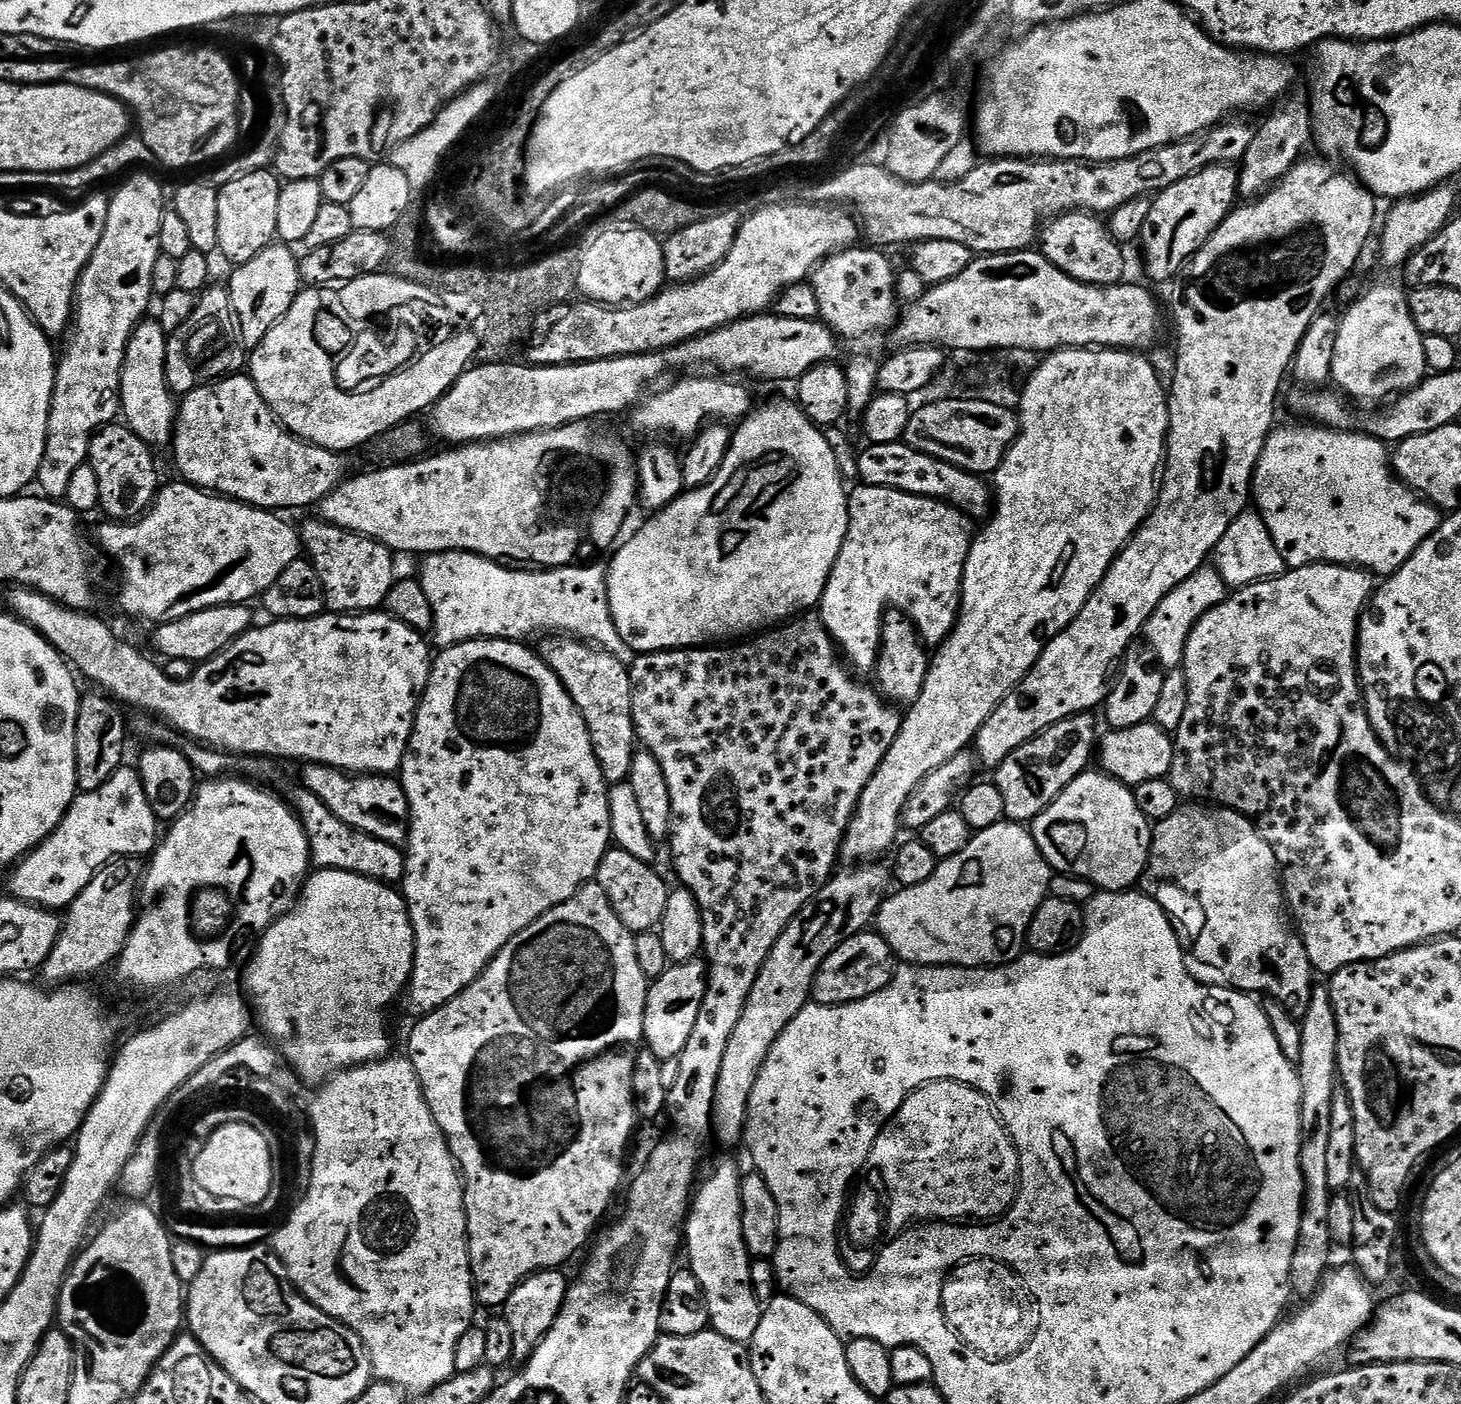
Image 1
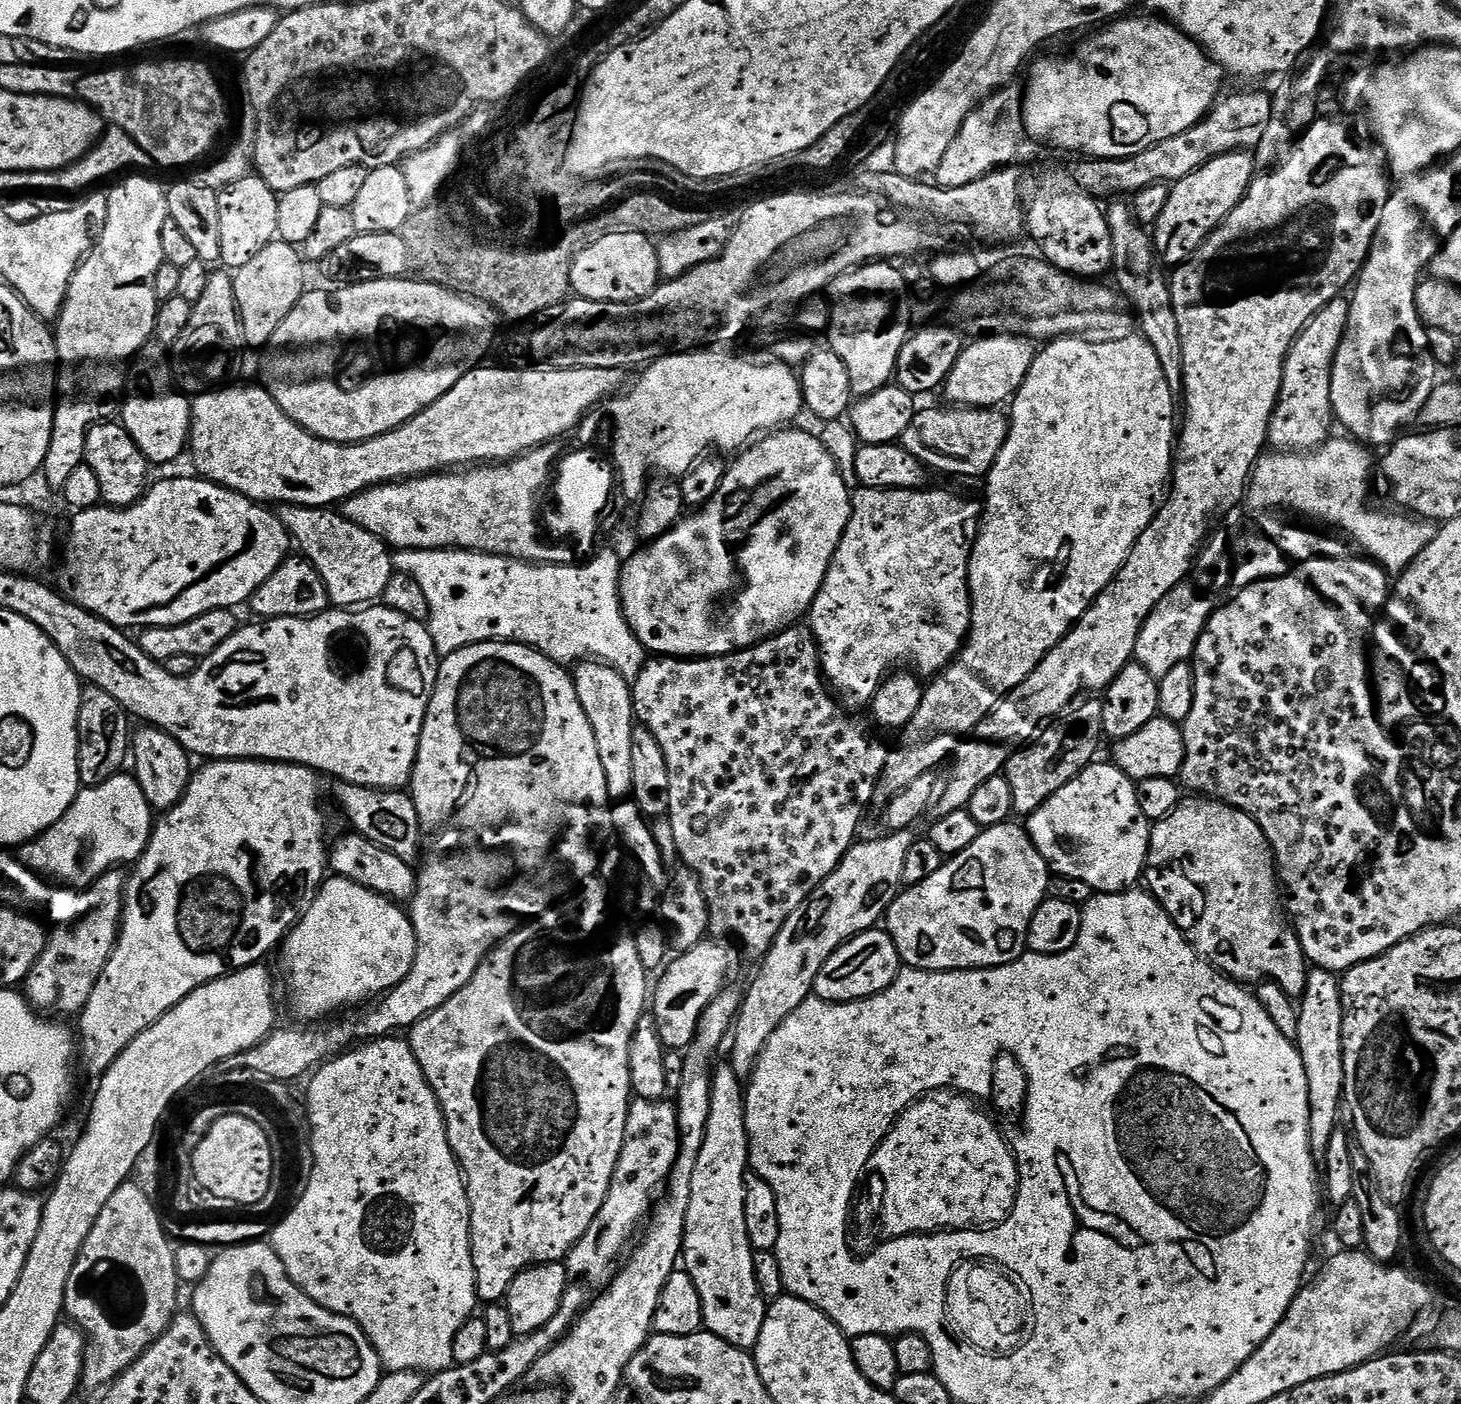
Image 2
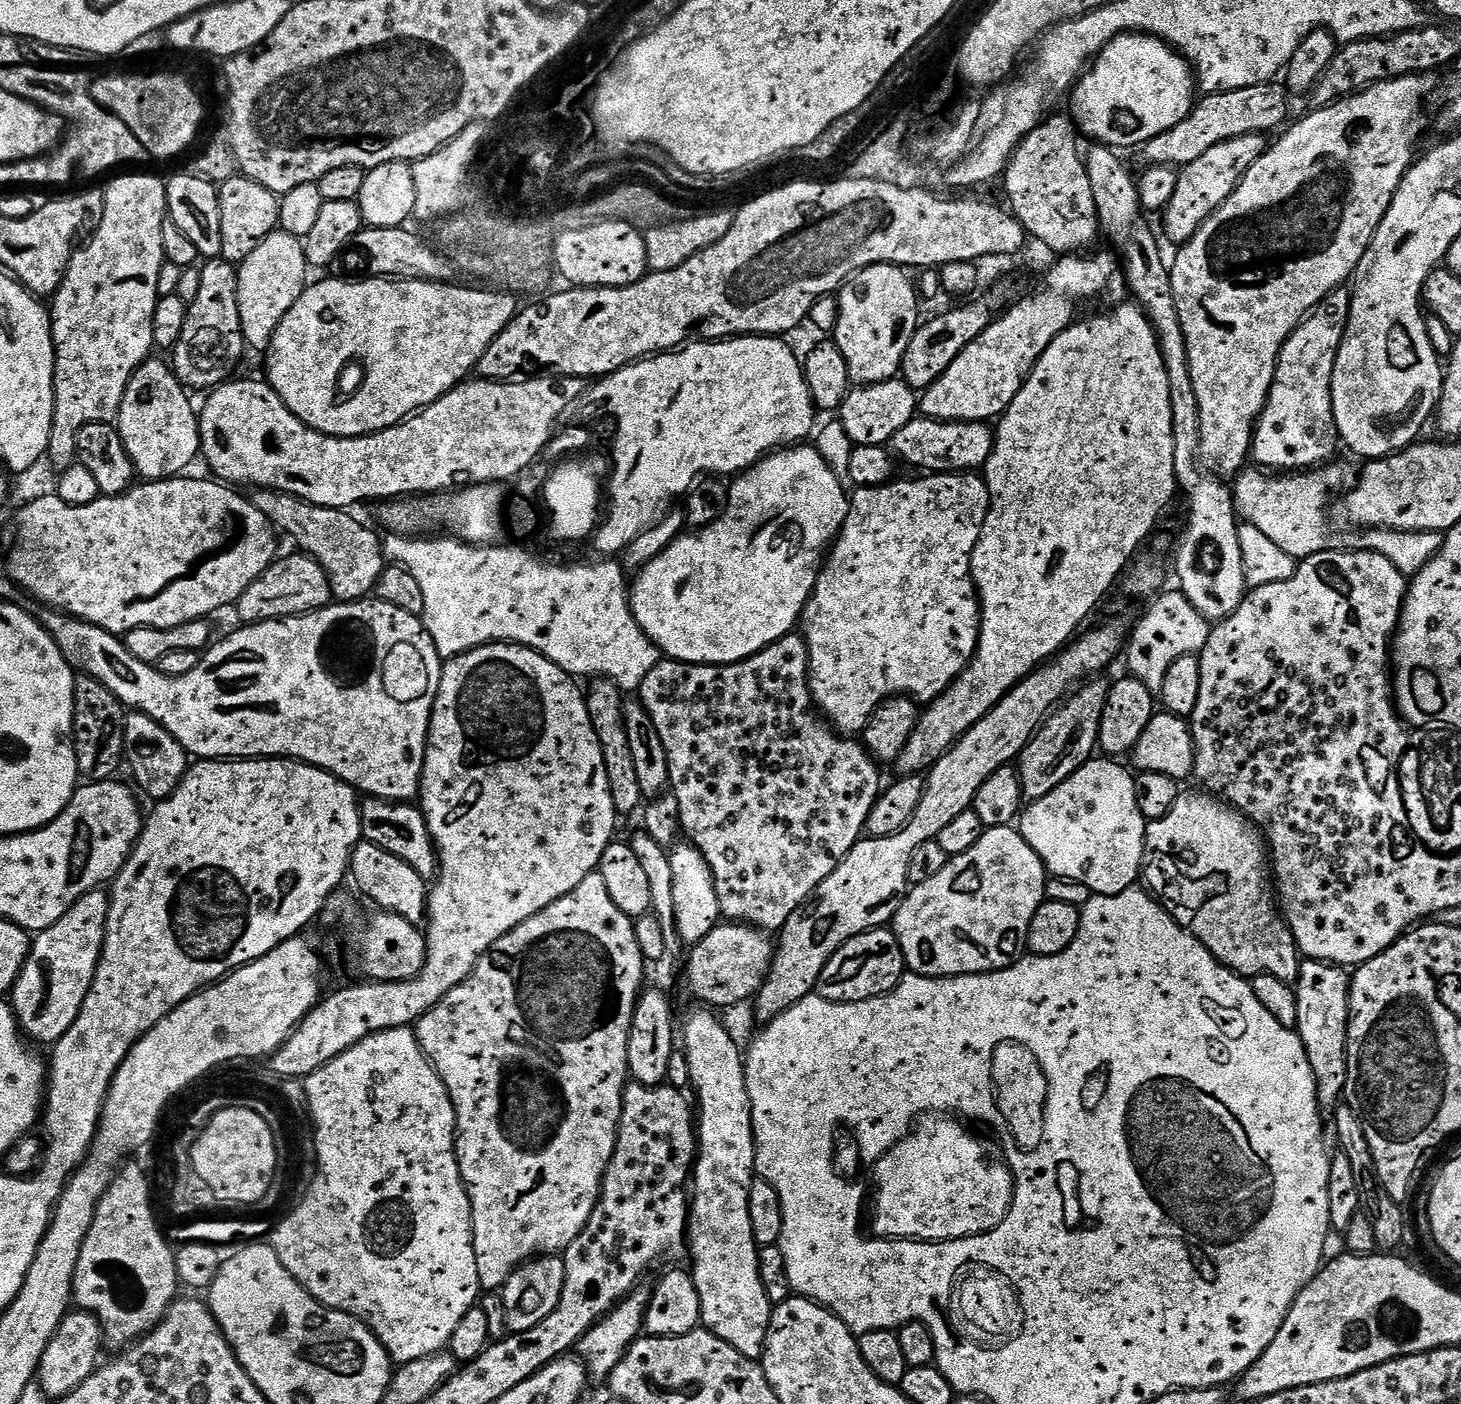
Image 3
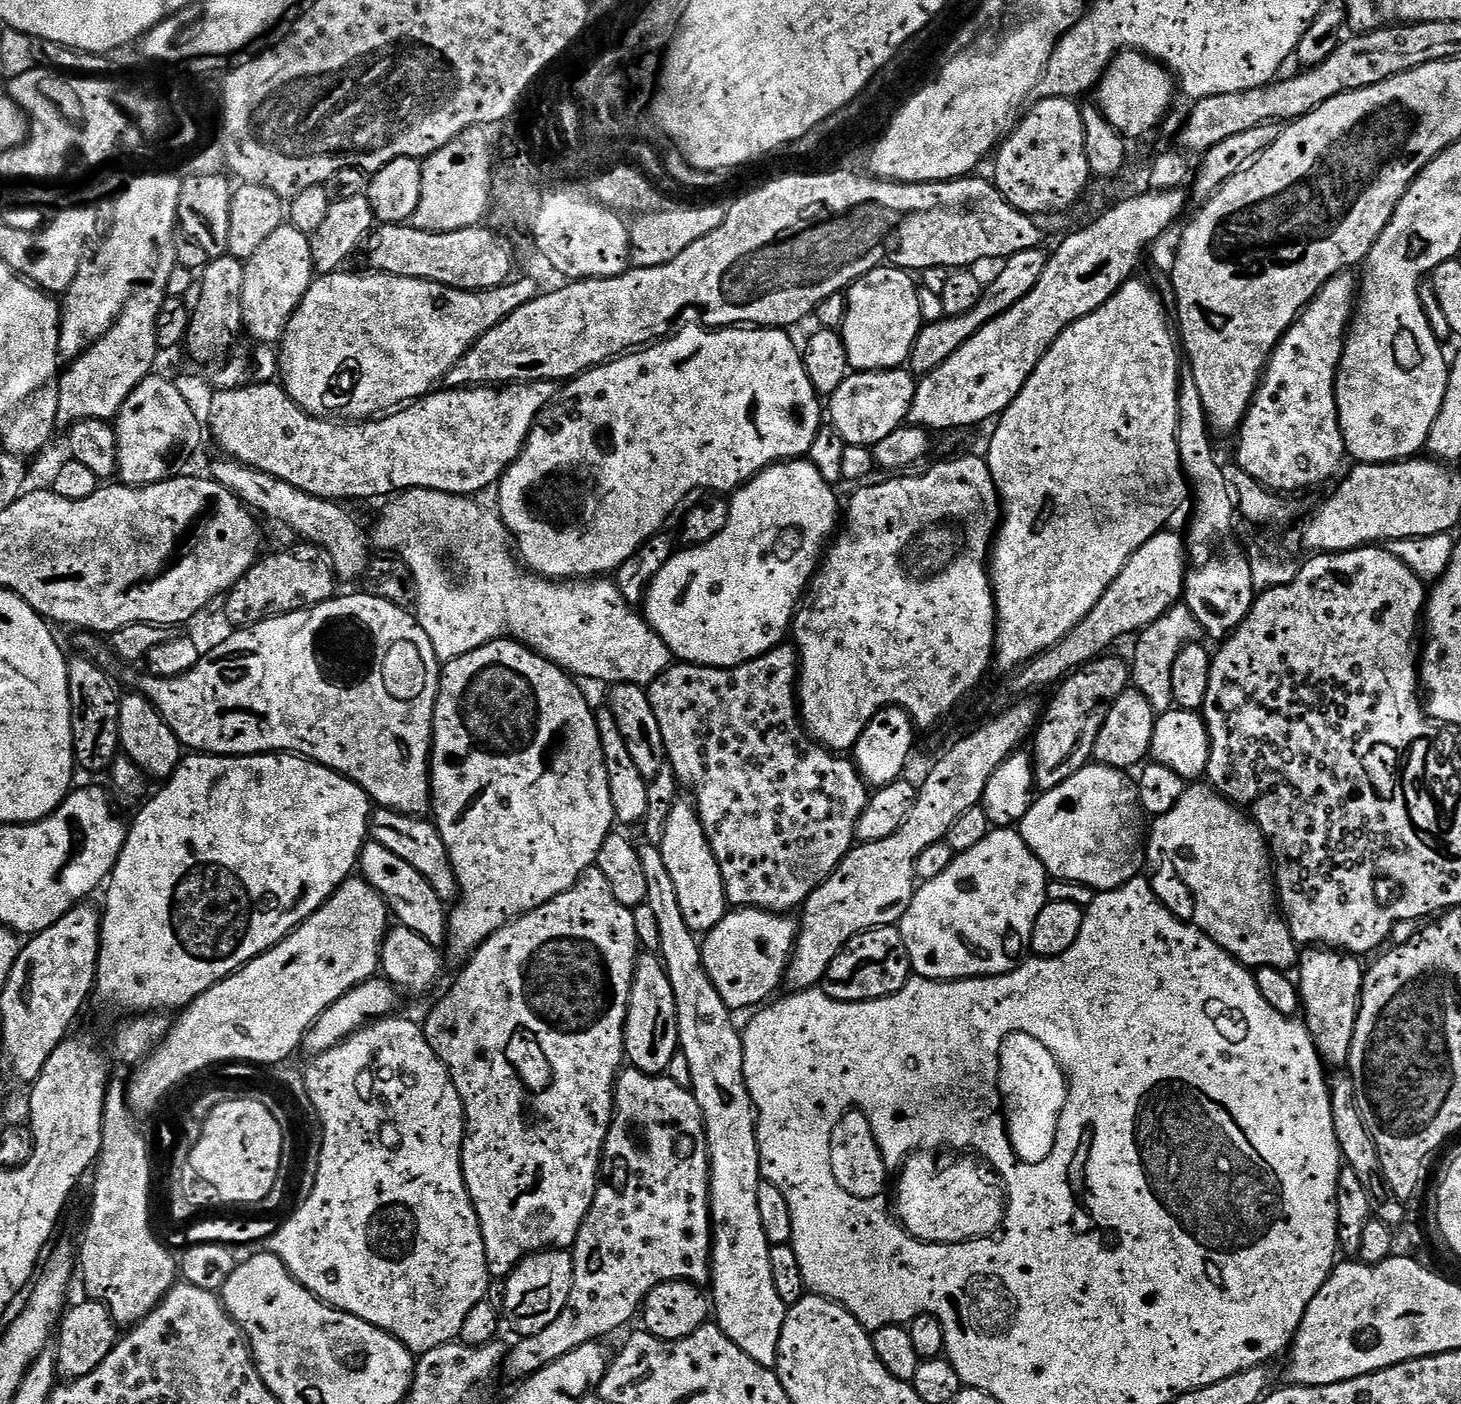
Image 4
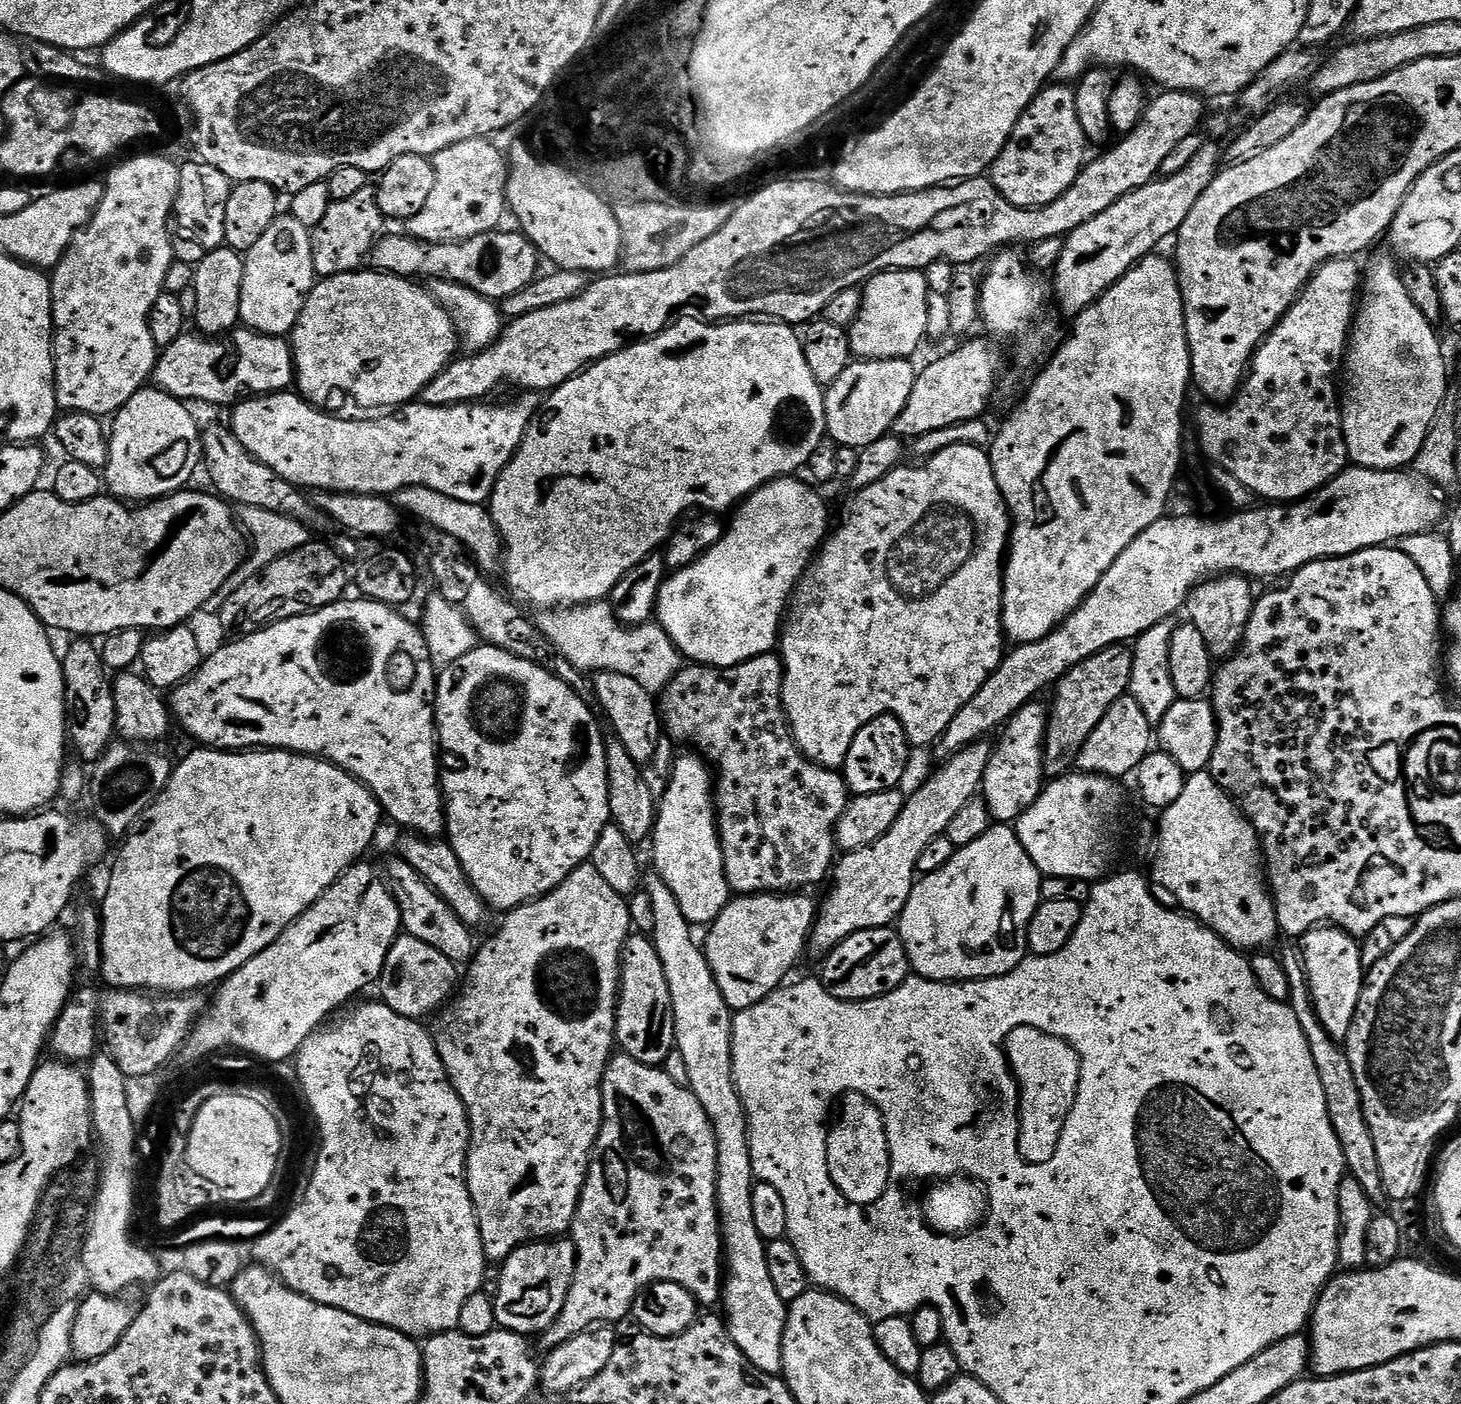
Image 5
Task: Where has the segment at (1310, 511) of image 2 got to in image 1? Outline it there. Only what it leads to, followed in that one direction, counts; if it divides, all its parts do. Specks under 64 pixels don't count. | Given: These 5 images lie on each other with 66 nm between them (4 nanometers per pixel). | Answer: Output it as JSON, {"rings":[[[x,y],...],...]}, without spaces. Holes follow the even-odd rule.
{"rings":[[[1304,426],[1308,428],[1280,427],[1273,427],[1272,433],[1268,435],[1262,446],[1262,454],[1258,458],[1256,472],[1252,476],[1251,499],[1254,501],[1255,511],[1265,520],[1270,537],[1273,538],[1274,545],[1278,548],[1278,554],[1285,560],[1289,569],[1305,568],[1308,564],[1344,564],[1348,568],[1363,568],[1369,574],[1387,578],[1394,575],[1410,559],[1414,550],[1418,550],[1418,546],[1422,546],[1422,542],[1426,542],[1426,538],[1430,538],[1430,534],[1434,534],[1434,530],[1440,528],[1441,509],[1437,508],[1435,504],[1428,503],[1423,496],[1413,492],[1396,475],[1392,467],[1389,449],[1384,449],[1387,448],[1385,441],[1355,430],[1338,432],[1335,428],[1319,426]]]}

